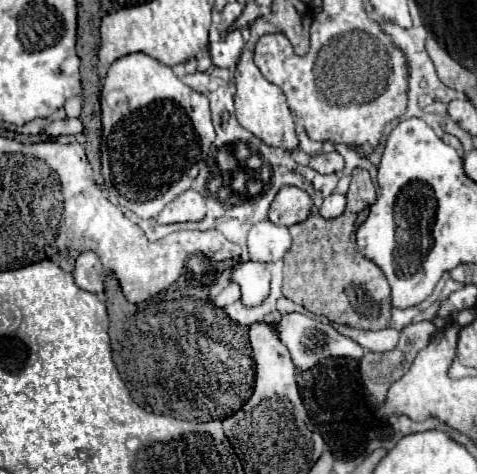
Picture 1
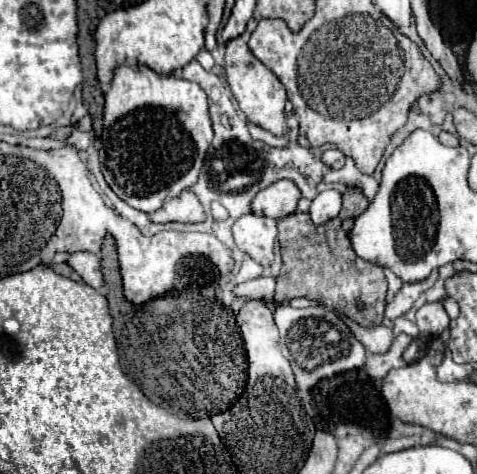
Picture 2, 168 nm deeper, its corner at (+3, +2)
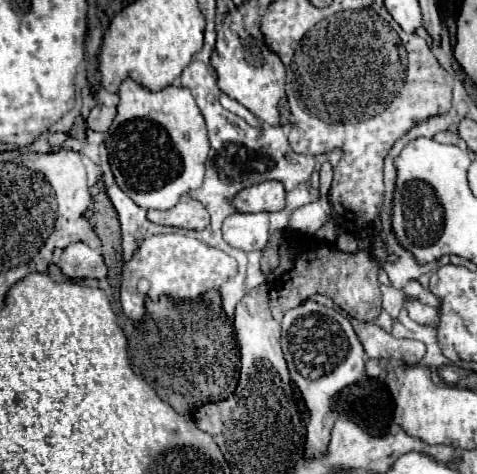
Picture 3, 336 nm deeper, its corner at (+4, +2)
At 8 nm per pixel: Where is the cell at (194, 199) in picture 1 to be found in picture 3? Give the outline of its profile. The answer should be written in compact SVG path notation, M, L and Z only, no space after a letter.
M183 194L179 202L169 210L149 210L147 218L157 224L189 228L189 230L203 230L209 226L209 214L203 204L189 194Z

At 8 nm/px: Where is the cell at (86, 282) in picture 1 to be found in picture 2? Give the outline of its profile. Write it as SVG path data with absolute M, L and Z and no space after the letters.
M74 252L68 258L68 266L74 268L82 280L92 288L102 288L102 270L100 270L100 258L92 252Z

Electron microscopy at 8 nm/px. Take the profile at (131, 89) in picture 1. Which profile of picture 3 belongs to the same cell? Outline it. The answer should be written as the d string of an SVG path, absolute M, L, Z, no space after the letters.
M131 78L123 80L123 84L119 88L117 114L115 114L111 128L107 130L105 146L109 152L109 166L115 176L117 186L125 194L129 194L129 198L137 206L141 206L145 210L151 210L151 208L169 210L171 206L177 204L181 194L195 190L203 182L205 160L209 154L209 140L207 140L205 120L203 120L199 106L189 88L171 84L159 92L151 92Z

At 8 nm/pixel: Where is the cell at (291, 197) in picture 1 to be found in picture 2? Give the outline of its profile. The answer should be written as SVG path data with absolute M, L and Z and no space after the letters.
M278 180L270 184L266 190L260 190L254 196L254 202L250 204L252 214L256 216L268 216L268 218L284 218L290 216L296 210L296 204L300 200L300 190L290 180Z

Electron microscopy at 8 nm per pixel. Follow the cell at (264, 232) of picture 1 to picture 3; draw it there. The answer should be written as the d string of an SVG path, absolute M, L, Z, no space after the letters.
M231 214L223 222L223 238L243 252L263 250L269 238L269 214Z

